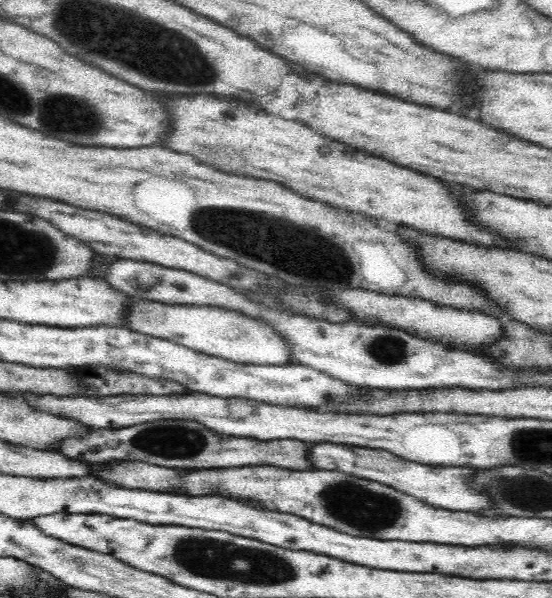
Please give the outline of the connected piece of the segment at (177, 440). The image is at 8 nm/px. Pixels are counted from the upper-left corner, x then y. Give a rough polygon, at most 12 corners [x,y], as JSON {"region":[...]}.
{"region":[[153,420],[67,440],[91,464],[179,470],[317,470],[313,445],[219,435],[191,420]]}

